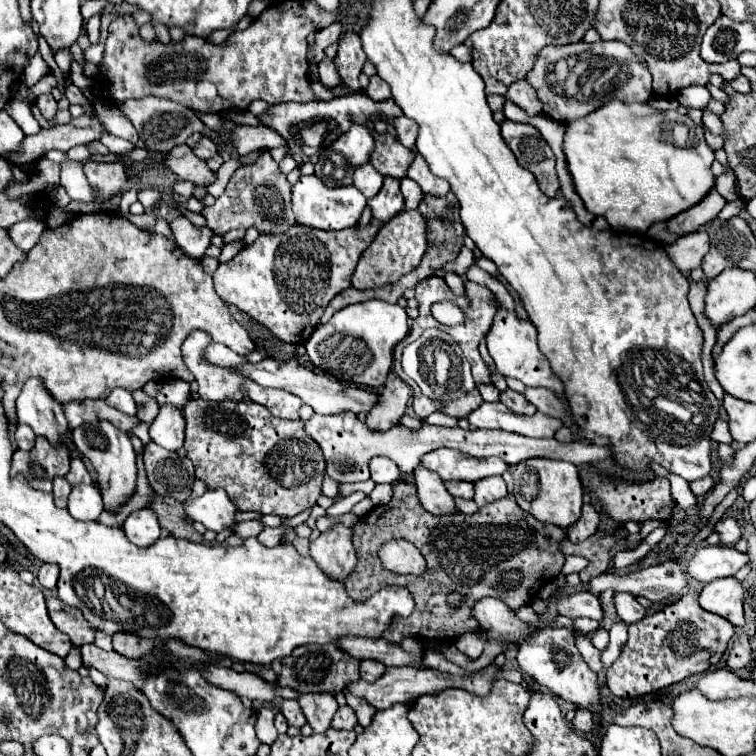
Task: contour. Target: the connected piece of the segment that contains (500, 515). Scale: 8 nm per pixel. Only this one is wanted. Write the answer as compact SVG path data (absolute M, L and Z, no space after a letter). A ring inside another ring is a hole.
M398 480L392 488L394 498L390 504L376 506L352 528L358 566L344 582L354 600L364 600L374 594L374 590L386 586L410 590L416 600L416 610L412 612L412 618L392 622L382 634L382 638L390 642L402 642L406 636L454 640L464 632L474 632L478 628L474 628L474 618L470 614L472 602L494 596L516 610L532 600L542 582L556 578L562 572L566 560L560 552L560 544L566 540L566 532L560 526L538 522L530 512L522 510L512 496L482 506L474 514L454 512L434 516L422 508L412 484ZM400 538L412 542L426 558L426 572L422 576L400 576L382 566L378 558L380 546ZM452 592L462 594L458 606L450 606L448 602L448 594Z

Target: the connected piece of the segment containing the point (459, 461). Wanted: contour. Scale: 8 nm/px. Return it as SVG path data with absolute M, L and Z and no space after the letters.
M438 448L422 456L422 464L434 470L442 480L478 482L488 476L502 474L508 464L500 458L474 458L450 448Z

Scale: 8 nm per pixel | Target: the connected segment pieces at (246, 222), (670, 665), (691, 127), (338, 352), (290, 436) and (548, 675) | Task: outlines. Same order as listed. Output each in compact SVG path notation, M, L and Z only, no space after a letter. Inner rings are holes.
M262 152L254 164L240 166L232 174L222 196L218 196L210 206L204 206L202 216L206 218L207 226L215 235L223 235L230 230L240 228L248 229L254 224L260 234L280 234L296 224L296 218L290 208L290 188L292 186L286 182L286 176L280 172L278 162L274 162L274 158L268 152ZM264 194L280 194L280 219L272 218L265 212L266 208L262 202Z
M688 592L662 610L628 626L628 640L606 672L608 688L614 696L636 698L662 690L692 674L702 674L720 662L732 636L734 626L726 618L702 610L702 606L698 606L698 592Z
M616 100L594 110L586 118L564 122L564 128L562 150L578 196L584 200L590 214L604 216L618 232L644 234L654 222L670 220L678 212L700 202L714 186L714 174L710 172L714 152L706 144L704 128L676 110L662 112L654 110L650 104L626 104Z
M372 298L366 302L350 304L338 310L328 324L318 326L314 334L306 340L306 352L314 366L330 372L338 380L364 384L370 388L380 388L394 362L394 346L402 342L408 334L406 310L398 304L388 304L384 300Z
M198 398L190 400L182 412L186 420L184 448L188 450L188 458L194 462L196 478L202 478L208 488L224 488L238 510L290 518L316 504L316 498L320 496L322 478L326 474L326 462L318 444L302 430L302 420L276 418L270 414L270 410L250 400L202 402Z
M544 628L536 630L528 640L518 644L518 664L524 674L532 676L538 684L546 686L552 694L578 704L580 708L588 708L592 712L600 712L600 690L596 684L596 674L586 666L582 654L574 646L574 628Z

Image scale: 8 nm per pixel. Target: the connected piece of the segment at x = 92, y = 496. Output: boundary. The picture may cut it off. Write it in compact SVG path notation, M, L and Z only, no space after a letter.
M76 484L68 498L68 512L76 520L98 520L102 514L102 494L94 484Z

